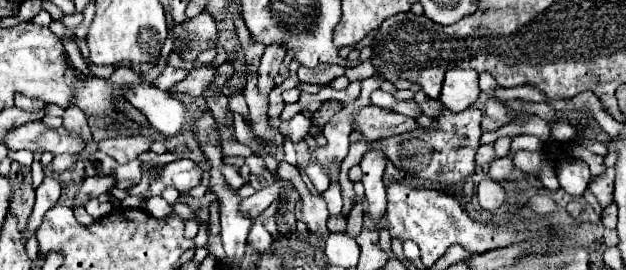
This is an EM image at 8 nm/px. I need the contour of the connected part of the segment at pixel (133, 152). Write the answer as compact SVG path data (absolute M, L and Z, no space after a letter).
M141 134L137 136L125 136L125 138L109 138L101 140L97 144L97 150L109 154L115 158L119 164L125 164L129 160L135 160L141 152L147 152L151 144L151 138L143 138Z

